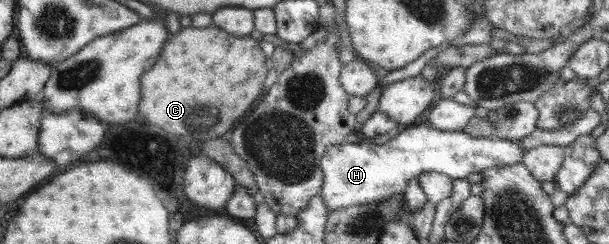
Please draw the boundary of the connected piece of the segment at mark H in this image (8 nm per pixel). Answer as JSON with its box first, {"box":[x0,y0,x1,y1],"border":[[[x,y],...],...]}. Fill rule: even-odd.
{"box":[320,123,526,211],"border":[[[429,123],[402,127],[385,145],[357,142],[342,143],[330,146],[321,159],[323,173],[322,192],[320,193],[329,211],[353,205],[364,205],[375,201],[386,200],[392,196],[402,197],[412,179],[417,179],[424,172],[436,172],[456,179],[467,179],[471,173],[479,173],[496,169],[500,166],[510,166],[521,162],[526,150],[520,144],[503,138],[476,138],[460,131],[440,131]]]}

